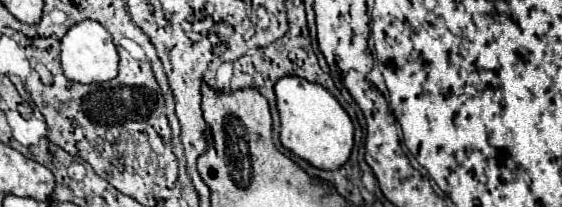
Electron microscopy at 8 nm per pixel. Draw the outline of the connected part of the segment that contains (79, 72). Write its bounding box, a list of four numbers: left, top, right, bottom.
[60,20,118,84]

